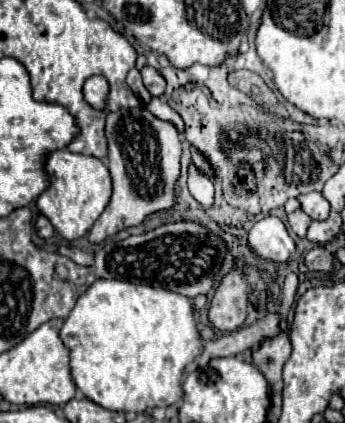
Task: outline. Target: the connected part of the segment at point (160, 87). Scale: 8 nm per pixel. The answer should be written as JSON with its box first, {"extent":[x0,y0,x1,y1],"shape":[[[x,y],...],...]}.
{"extent":[142,66,166,96],"shape":[[[144,66],[144,68],[142,68],[142,80],[144,80],[144,86],[148,88],[148,92],[150,92],[152,96],[162,96],[162,94],[164,94],[166,82],[164,82],[164,78],[158,74],[158,70],[154,70],[152,66]]]}

